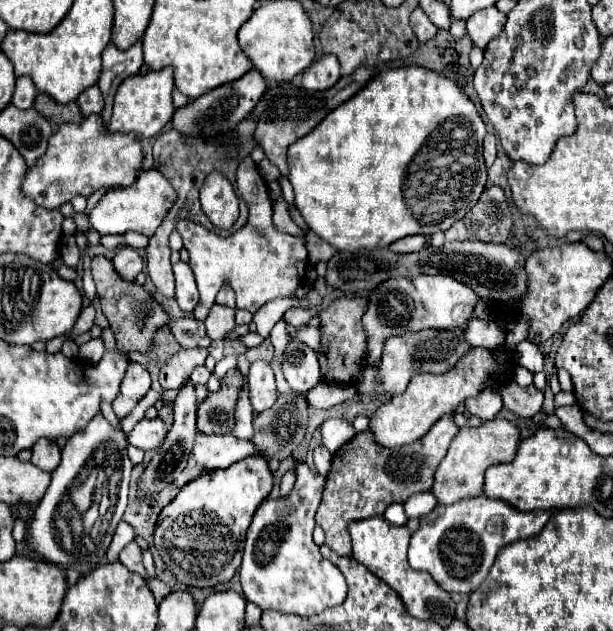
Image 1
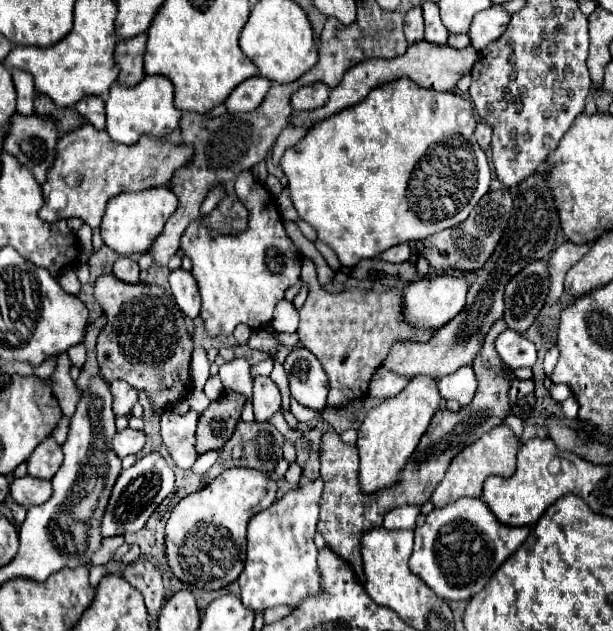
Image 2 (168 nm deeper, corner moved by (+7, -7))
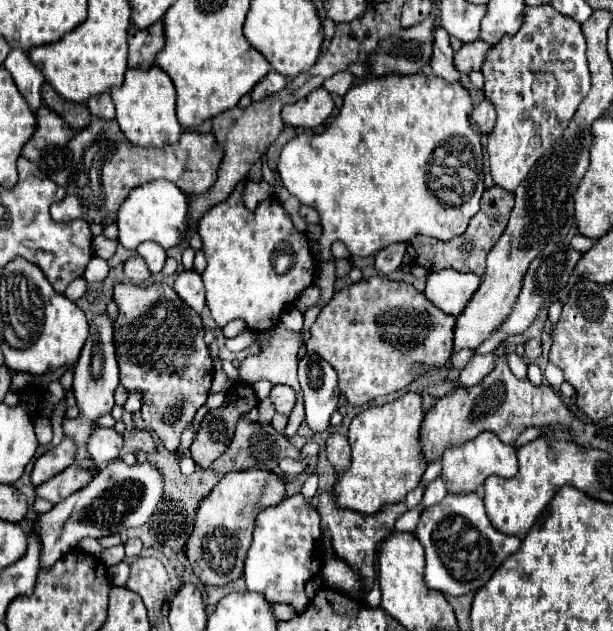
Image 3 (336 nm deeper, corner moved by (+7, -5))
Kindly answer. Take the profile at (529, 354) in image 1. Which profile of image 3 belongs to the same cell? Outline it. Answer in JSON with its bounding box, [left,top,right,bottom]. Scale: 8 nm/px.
[524,338,542,360]

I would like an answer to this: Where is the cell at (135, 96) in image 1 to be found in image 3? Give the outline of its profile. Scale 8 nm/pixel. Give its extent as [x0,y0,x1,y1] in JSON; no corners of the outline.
[110,68,182,146]

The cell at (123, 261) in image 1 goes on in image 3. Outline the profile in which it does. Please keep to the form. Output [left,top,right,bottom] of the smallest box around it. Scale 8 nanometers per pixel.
[124,254,150,284]

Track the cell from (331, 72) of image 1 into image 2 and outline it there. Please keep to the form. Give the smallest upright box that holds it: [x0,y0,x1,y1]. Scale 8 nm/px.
[292,82,330,110]

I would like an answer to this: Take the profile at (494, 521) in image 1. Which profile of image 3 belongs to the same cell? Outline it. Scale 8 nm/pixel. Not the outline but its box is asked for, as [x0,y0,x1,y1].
[416,492,520,596]

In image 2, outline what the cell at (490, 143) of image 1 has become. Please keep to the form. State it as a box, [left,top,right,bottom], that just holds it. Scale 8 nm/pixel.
[474,122,492,150]

